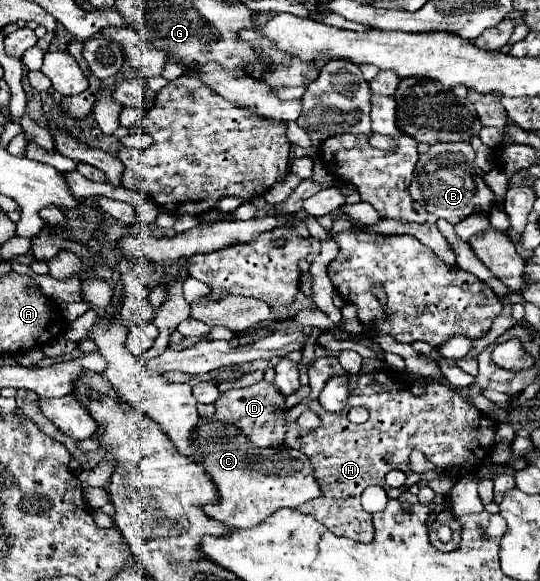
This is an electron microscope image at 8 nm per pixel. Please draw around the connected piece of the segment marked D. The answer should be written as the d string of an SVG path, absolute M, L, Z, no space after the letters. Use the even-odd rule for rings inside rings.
M260 381L252 387L224 391L224 393L220 393L220 397L214 403L198 405L200 417L236 425L254 447L262 447L262 449L284 445L284 435L286 435L286 415L284 413L286 411L288 411L288 407L284 403L284 397L280 395L280 391L274 385L270 385L266 381ZM278 409L282 413L276 413Z

